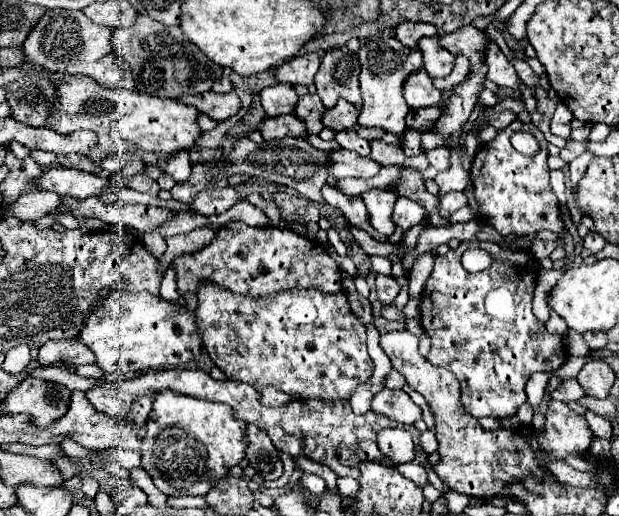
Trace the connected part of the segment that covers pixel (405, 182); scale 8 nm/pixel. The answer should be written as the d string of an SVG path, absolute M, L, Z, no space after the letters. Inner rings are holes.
M402 167L400 169L400 181L392 187L388 187L386 191L396 193L400 197L408 197L420 205L424 205L426 215L438 207L438 199L434 195L430 195L424 187L422 181L422 171L420 169L412 169L412 167Z

